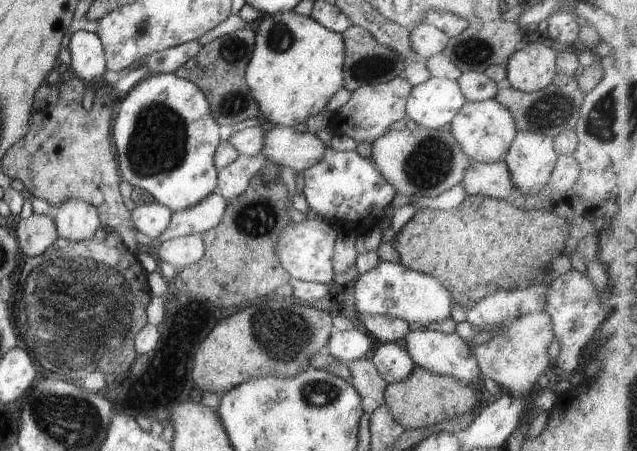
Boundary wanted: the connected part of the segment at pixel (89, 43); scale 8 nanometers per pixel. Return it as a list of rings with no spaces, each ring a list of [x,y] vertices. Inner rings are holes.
[[[78,30],[71,35],[67,47],[73,75],[94,88],[105,71],[104,52],[98,36]]]

